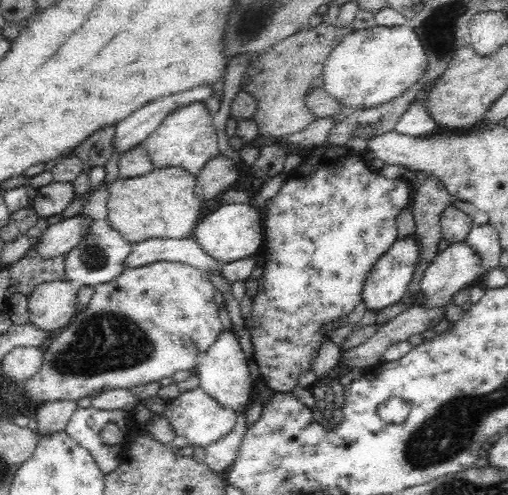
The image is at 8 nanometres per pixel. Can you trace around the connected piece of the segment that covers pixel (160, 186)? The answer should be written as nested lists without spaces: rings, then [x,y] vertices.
[[[182,167],[153,168],[139,177],[117,178],[108,185],[108,222],[134,244],[146,239],[193,237],[202,214],[201,197],[195,194],[197,176]]]

